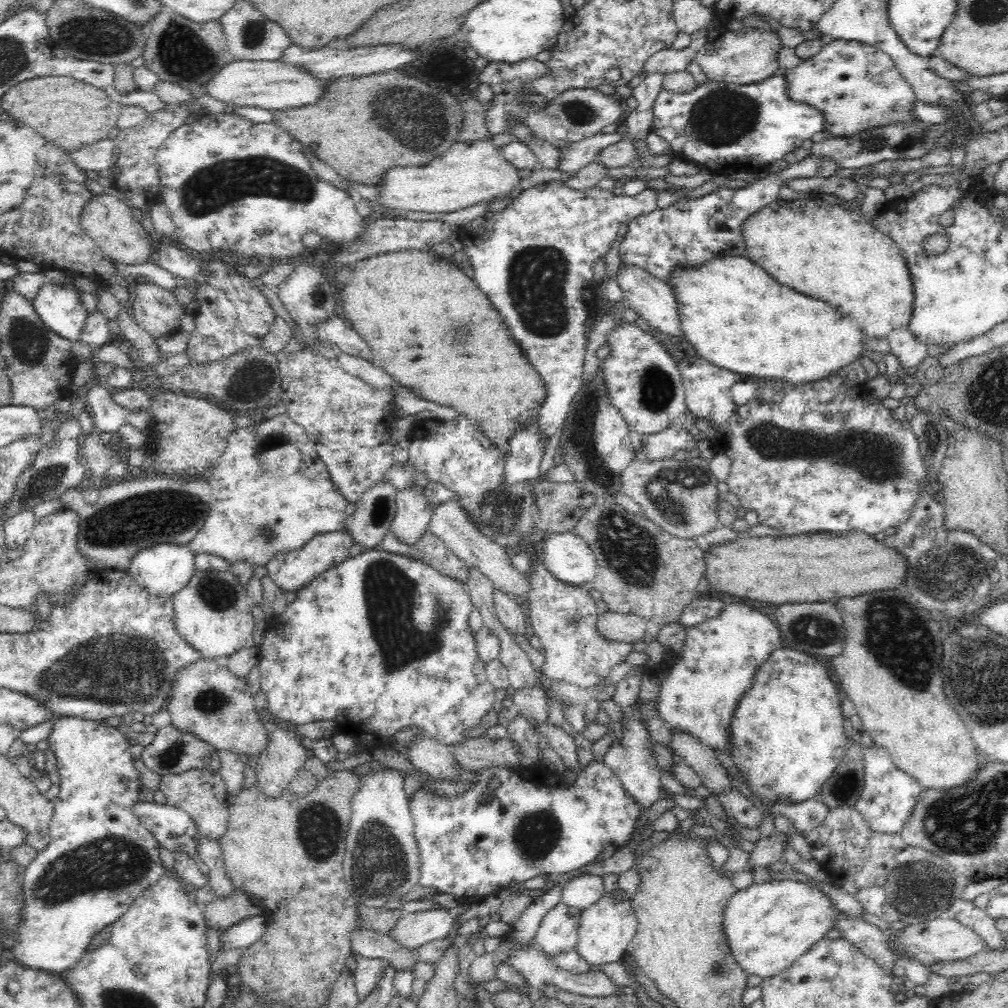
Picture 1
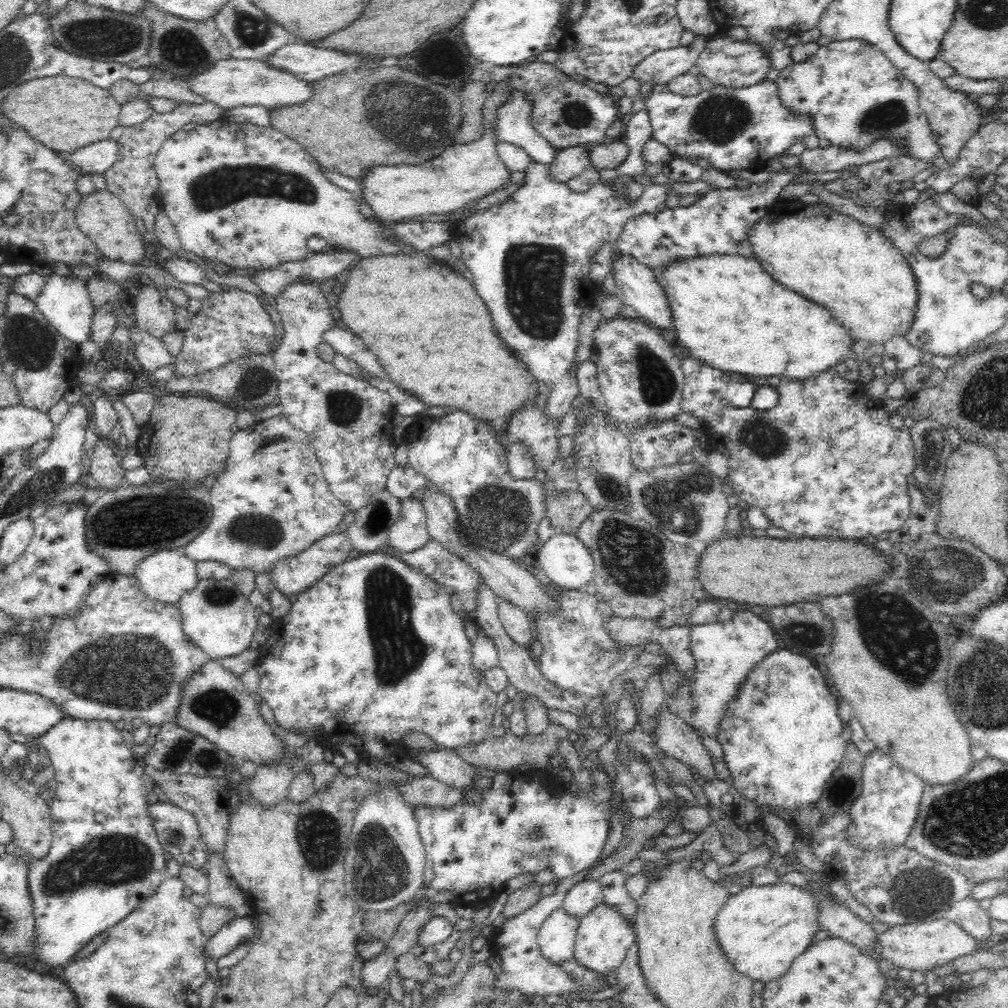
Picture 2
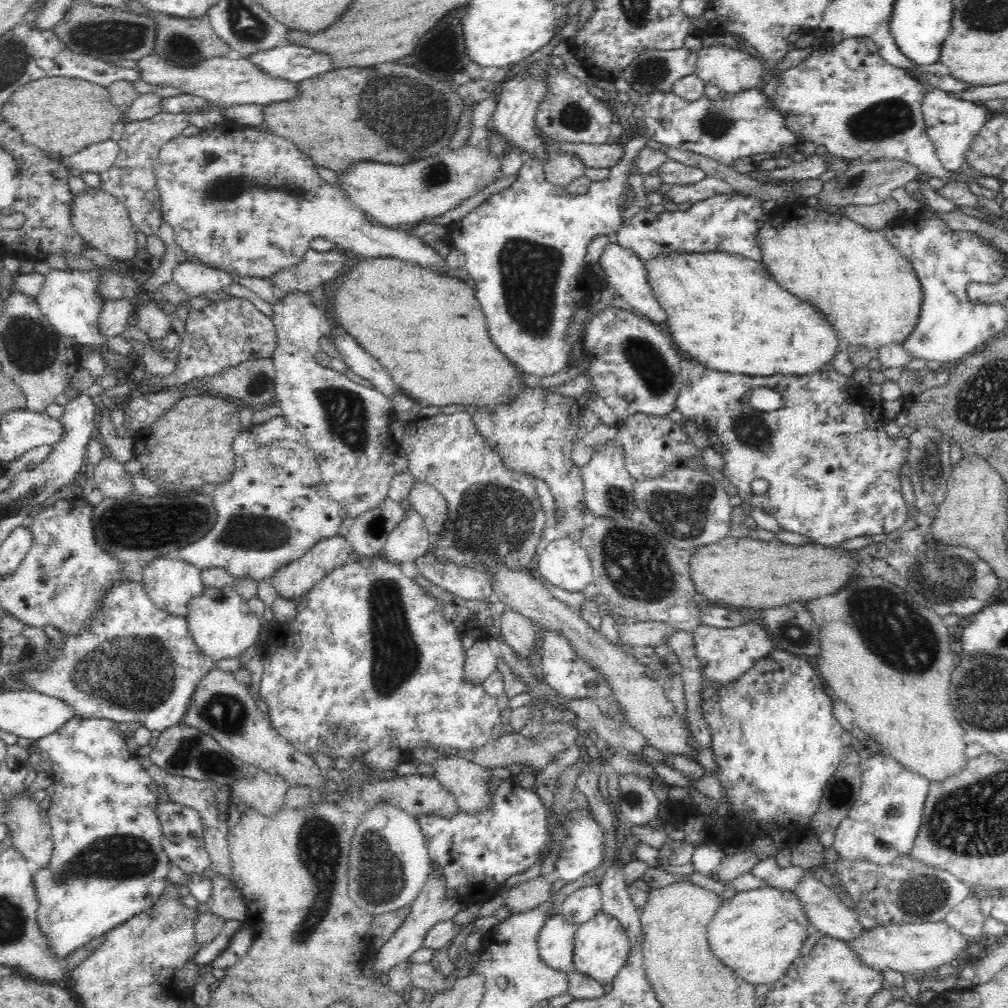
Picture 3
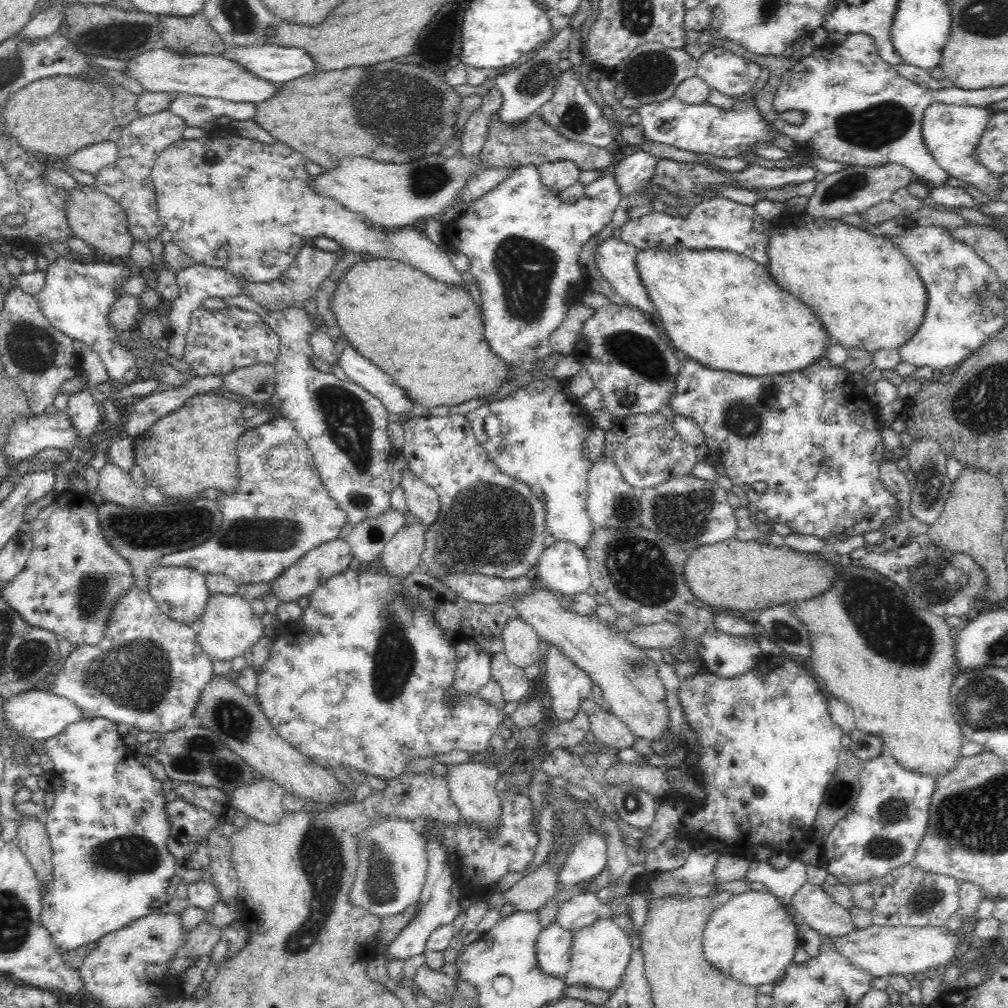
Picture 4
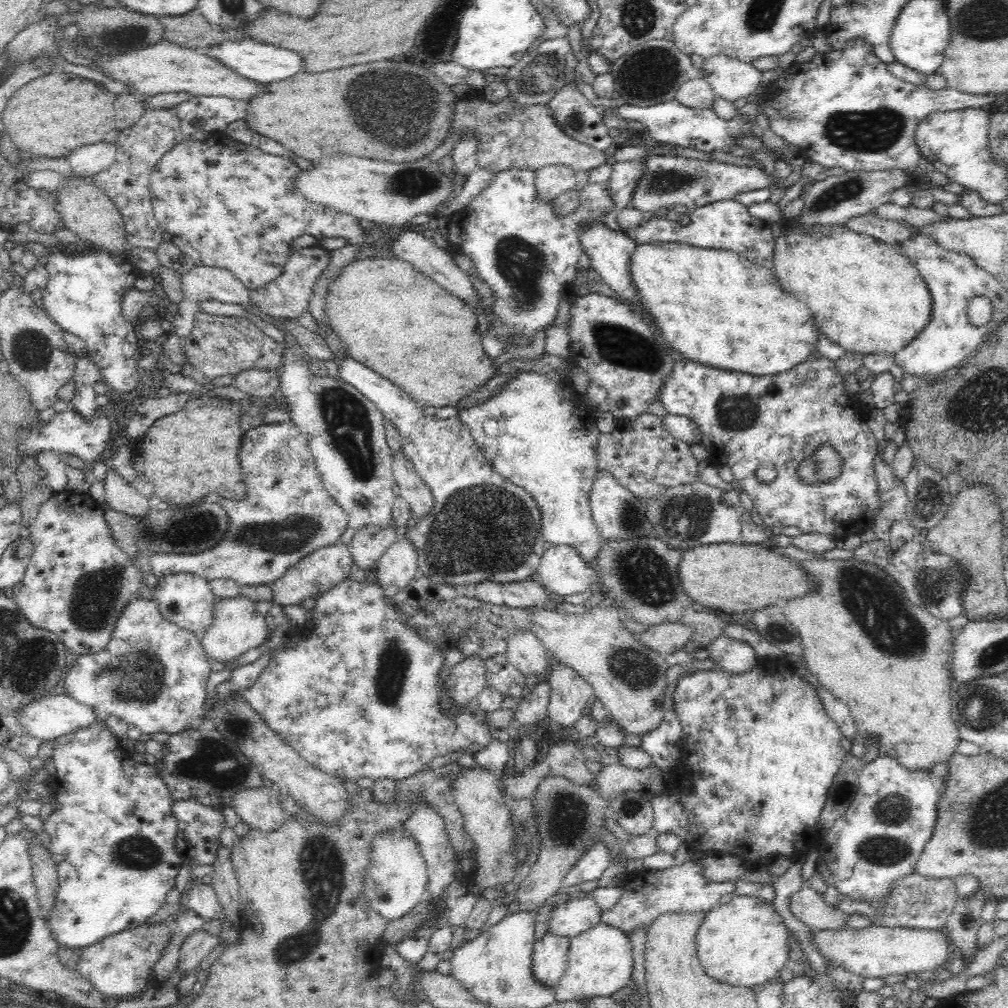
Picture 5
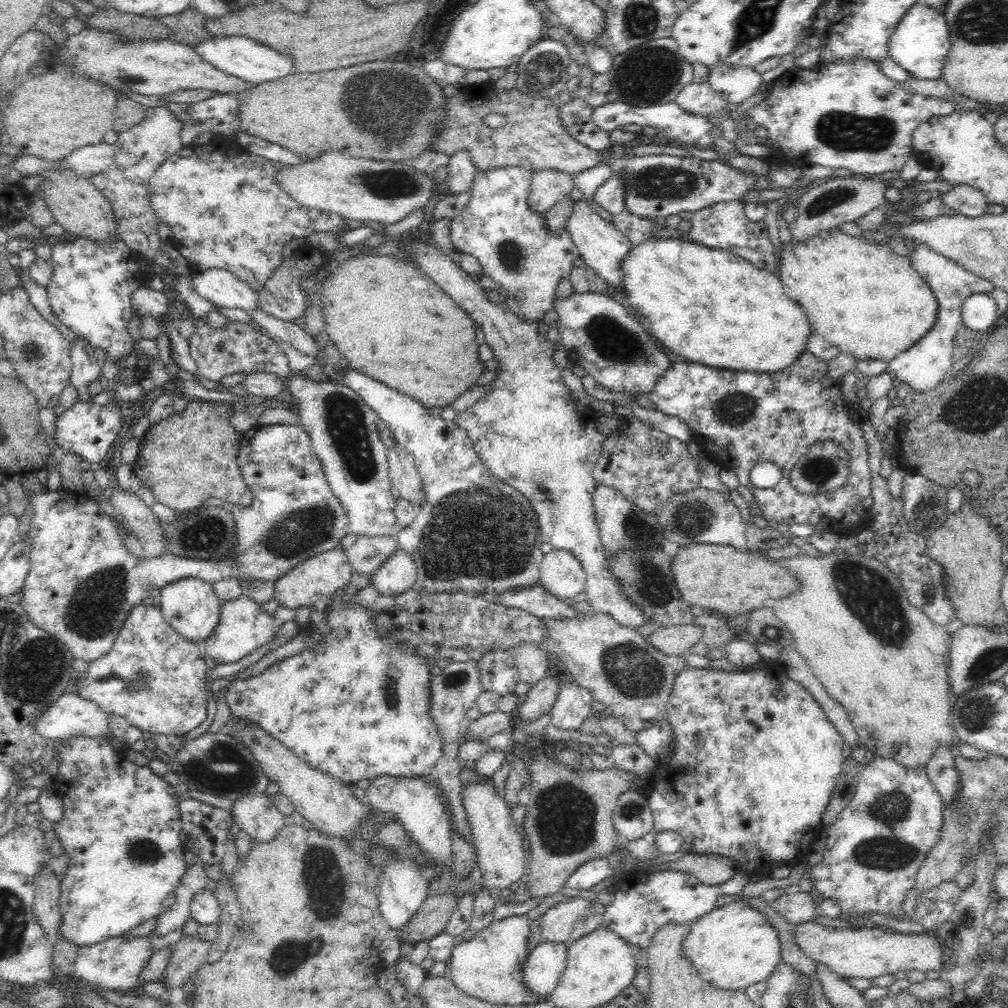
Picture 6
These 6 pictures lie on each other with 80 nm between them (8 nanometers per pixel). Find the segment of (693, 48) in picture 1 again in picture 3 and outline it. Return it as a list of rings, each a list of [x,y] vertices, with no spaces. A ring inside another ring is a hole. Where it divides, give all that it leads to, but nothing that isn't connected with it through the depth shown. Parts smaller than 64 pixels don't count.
[[[684,47],[674,50],[646,48],[636,54],[620,77],[641,97],[653,92],[673,92],[674,83],[695,72],[698,55]]]

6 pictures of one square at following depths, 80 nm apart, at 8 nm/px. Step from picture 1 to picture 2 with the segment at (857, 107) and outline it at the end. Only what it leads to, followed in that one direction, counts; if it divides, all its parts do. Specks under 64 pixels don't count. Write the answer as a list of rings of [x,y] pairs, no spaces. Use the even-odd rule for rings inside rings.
[[[860,39],[832,41],[821,46],[808,60],[783,68],[775,83],[780,103],[796,115],[808,115],[812,119],[812,134],[819,140],[827,140],[834,147],[859,151],[878,139],[888,139],[900,149],[900,154],[926,163],[926,168],[941,166],[930,123],[919,106],[918,89],[871,42]]]

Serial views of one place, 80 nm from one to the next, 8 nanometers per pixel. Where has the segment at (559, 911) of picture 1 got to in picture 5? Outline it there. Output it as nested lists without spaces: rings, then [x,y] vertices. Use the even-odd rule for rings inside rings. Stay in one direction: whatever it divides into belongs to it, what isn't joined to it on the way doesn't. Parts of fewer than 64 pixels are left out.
[[[546,933],[533,944],[532,977],[550,989],[556,988],[567,966],[569,940]]]

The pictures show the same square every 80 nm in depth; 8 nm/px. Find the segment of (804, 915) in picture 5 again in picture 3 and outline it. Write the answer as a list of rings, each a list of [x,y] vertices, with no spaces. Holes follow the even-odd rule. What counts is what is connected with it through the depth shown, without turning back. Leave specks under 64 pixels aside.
[[[805,869],[803,881],[794,895],[802,905],[809,926],[815,931],[845,943],[862,934],[863,928],[856,913],[834,891],[815,879],[808,869]]]

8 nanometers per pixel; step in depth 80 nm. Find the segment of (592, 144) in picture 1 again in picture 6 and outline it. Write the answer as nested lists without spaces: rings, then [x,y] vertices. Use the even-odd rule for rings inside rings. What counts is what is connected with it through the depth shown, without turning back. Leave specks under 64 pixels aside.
[[[542,169],[533,172],[530,193],[527,199],[530,211],[544,216],[550,208],[562,201],[573,189],[571,175],[554,172],[554,169]]]

